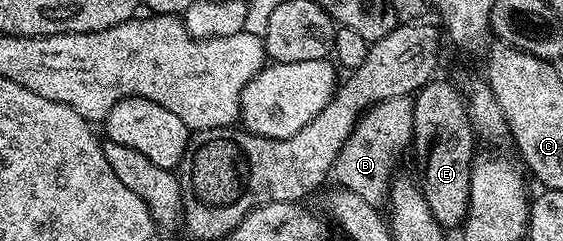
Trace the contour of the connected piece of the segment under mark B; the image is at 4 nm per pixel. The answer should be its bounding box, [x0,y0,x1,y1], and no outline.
[332,98,414,208]

